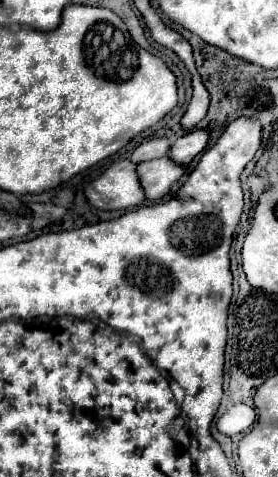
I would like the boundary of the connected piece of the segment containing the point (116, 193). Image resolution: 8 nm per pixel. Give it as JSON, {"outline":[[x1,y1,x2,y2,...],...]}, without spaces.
{"outline":[[131,160,113,162,85,186,87,202,97,210,127,210,143,204,145,194]]}

